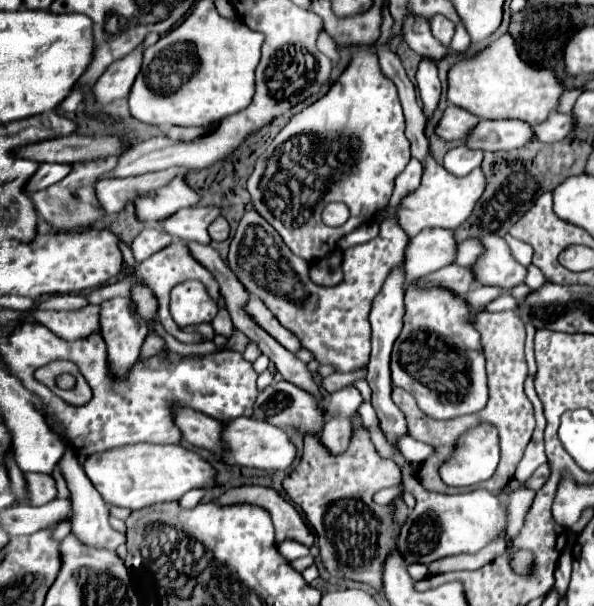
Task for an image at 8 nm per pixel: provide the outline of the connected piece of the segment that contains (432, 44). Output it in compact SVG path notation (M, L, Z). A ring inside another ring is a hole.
M407 18L405 26L403 26L403 40L419 56L431 58L433 62L439 62L449 54L449 50L433 38L433 34L429 30L429 22L421 20L421 18Z

